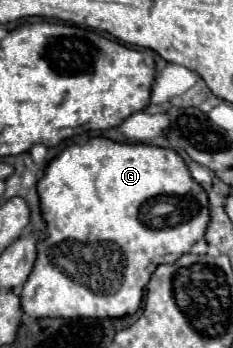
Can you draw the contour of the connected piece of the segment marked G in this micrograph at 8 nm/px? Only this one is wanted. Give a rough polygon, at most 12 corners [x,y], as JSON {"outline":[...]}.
{"outline":[[92,137],[36,189],[32,319],[134,315],[204,237],[172,149]]}

